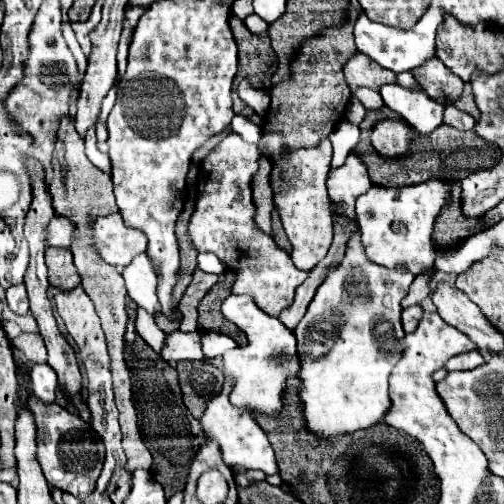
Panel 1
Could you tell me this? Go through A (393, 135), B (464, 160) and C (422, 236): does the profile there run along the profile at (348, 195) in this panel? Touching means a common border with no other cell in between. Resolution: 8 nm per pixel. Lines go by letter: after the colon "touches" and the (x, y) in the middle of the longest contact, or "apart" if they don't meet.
A: apart
B: touches (365, 166)
C: touches (355, 201)

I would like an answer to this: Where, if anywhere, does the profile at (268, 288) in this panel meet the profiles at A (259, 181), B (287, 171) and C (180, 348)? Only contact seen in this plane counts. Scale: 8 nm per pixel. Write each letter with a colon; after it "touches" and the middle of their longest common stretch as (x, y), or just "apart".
A: touches (254, 204)
B: touches (295, 265)
C: apart

